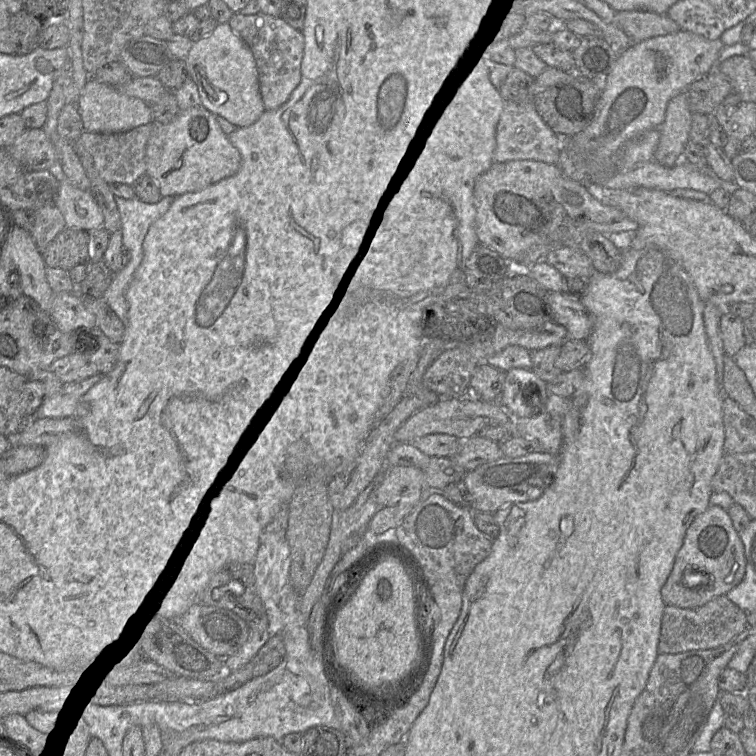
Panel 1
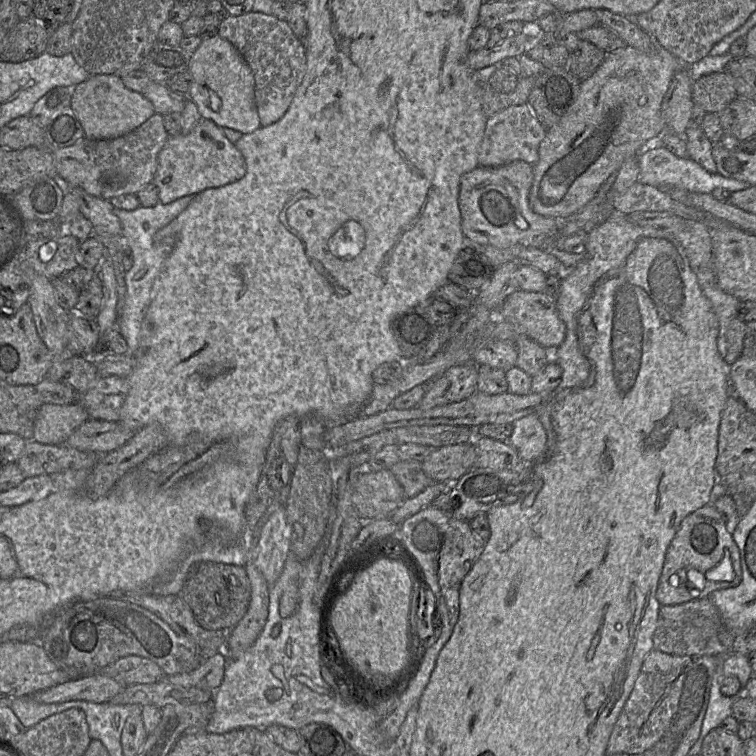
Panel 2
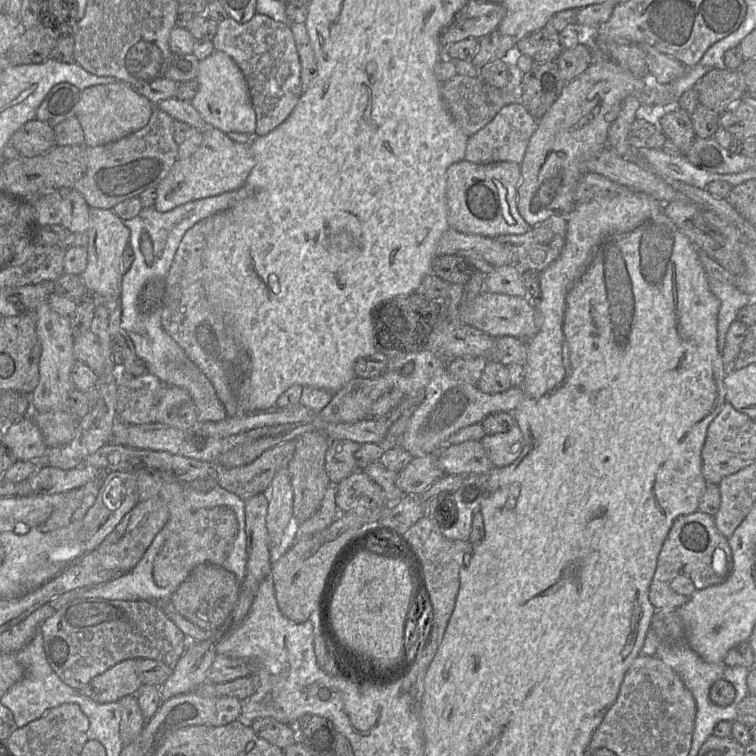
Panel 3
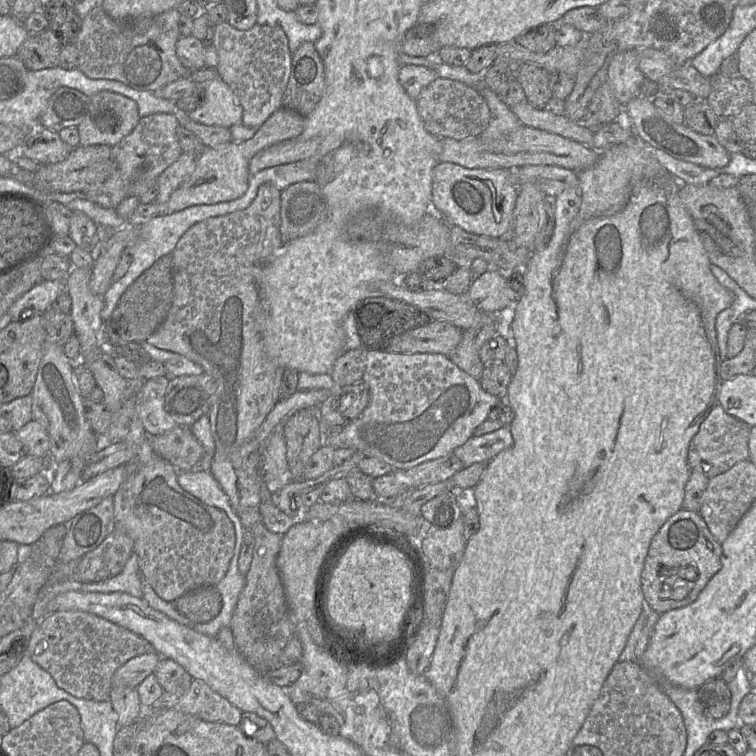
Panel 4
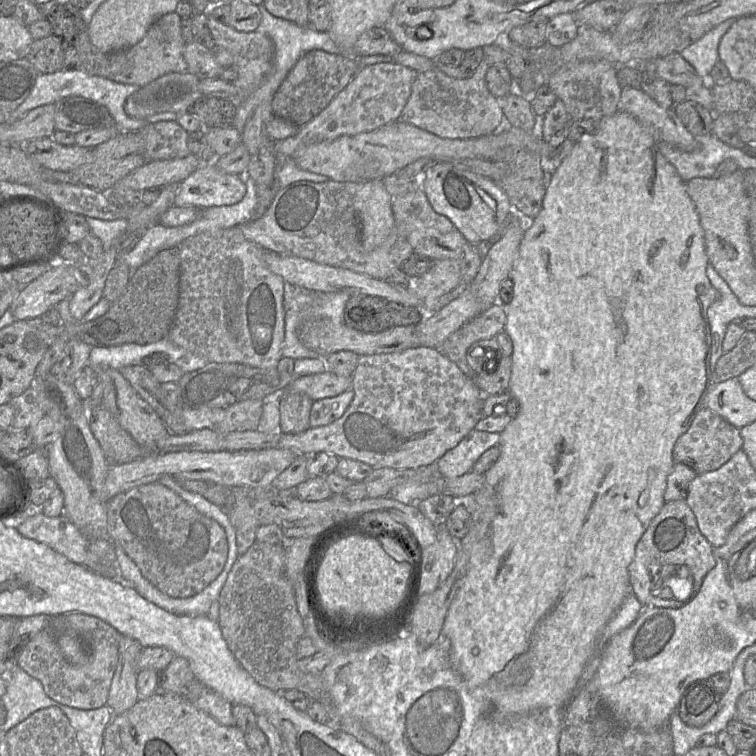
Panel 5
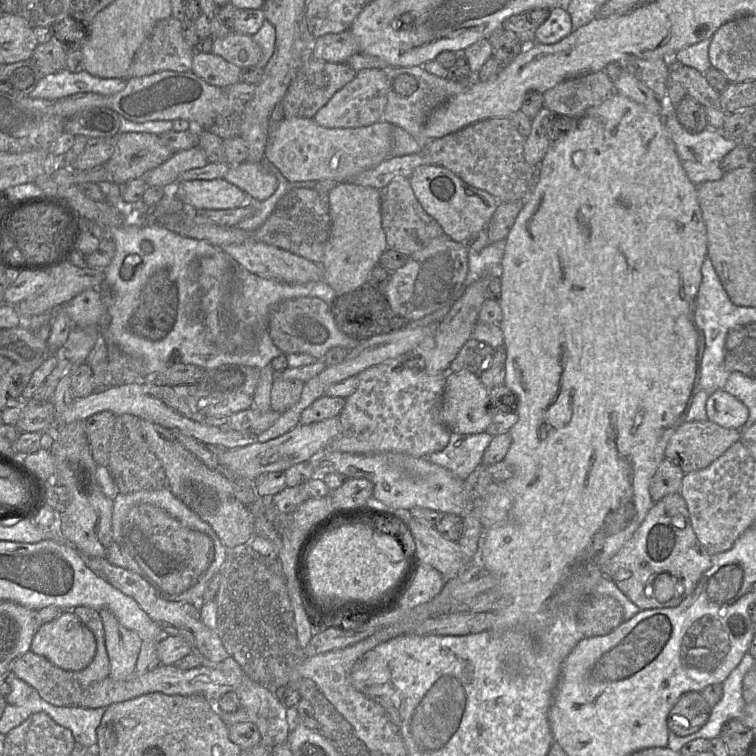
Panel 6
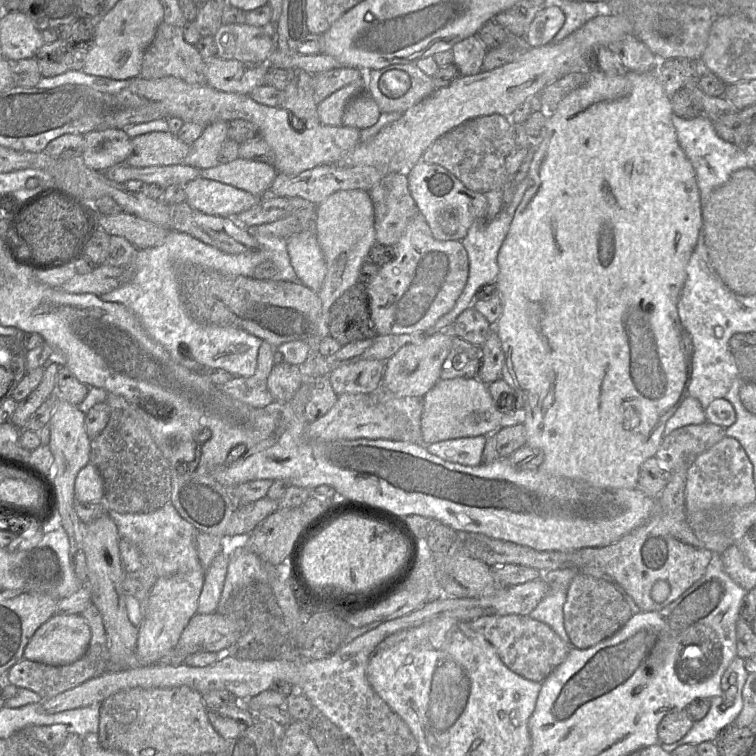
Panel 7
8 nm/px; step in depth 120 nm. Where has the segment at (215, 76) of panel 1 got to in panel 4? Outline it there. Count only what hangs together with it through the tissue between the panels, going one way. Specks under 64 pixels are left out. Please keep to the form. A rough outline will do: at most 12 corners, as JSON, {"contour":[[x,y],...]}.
{"contour":[[221,77],[205,82],[193,121],[225,128],[243,108]]}

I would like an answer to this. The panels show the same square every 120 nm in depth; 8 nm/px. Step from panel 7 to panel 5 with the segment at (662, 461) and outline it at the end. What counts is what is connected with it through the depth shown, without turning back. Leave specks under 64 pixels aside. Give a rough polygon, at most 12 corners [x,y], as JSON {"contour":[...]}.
{"contour":[[702,409],[675,463],[713,472],[743,446],[740,429]]}

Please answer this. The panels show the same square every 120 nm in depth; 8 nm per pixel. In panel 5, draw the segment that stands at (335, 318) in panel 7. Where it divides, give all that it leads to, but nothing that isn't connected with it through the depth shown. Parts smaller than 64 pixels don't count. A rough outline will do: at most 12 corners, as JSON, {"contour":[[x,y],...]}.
{"contour":[[351,295],[344,320],[363,333],[417,325],[425,308]]}

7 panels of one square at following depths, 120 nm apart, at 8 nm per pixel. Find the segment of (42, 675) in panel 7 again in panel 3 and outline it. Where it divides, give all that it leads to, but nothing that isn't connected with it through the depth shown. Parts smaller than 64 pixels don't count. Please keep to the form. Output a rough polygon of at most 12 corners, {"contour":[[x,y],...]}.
{"contour":[[77,599],[39,631],[75,690],[190,644],[150,601]]}

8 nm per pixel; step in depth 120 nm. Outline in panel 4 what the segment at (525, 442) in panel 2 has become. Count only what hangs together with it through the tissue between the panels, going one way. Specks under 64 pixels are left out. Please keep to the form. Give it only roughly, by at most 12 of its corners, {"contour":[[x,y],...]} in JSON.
{"contour":[[510,426],[472,436],[453,451],[463,468],[513,446]]}

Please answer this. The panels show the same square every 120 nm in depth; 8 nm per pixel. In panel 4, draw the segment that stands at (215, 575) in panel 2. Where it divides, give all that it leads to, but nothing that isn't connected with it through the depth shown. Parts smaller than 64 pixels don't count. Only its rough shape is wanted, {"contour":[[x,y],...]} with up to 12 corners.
{"contour":[[215,585],[202,586],[173,601],[195,624],[222,609]]}

